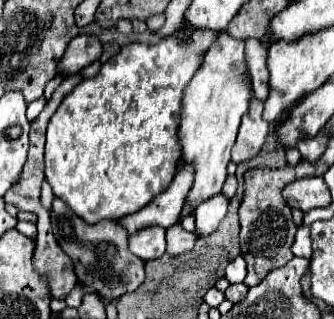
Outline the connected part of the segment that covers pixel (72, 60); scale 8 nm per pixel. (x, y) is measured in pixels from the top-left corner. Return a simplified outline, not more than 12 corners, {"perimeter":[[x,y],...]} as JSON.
{"perimeter":[[76,36],[60,58],[62,74],[76,74],[102,54],[96,36]]}

